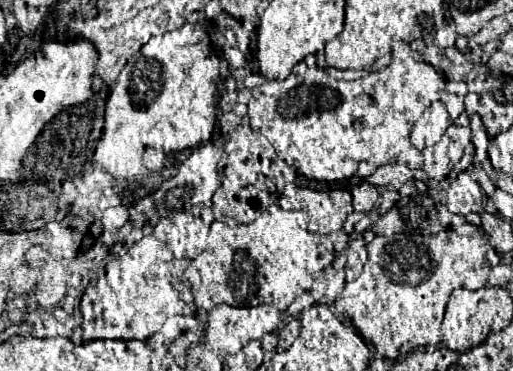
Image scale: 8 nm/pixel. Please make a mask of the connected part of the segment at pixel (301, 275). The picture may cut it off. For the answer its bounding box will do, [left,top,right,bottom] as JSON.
[182,205,334,315]

